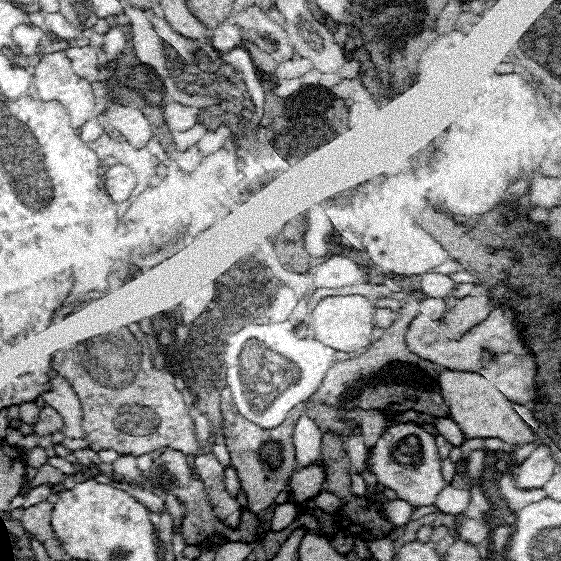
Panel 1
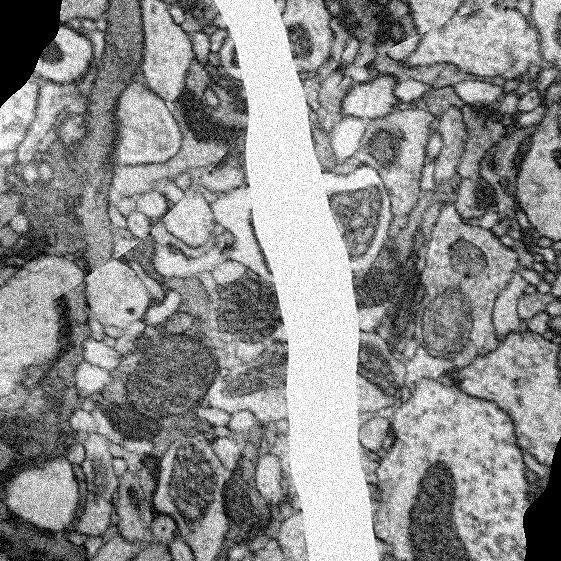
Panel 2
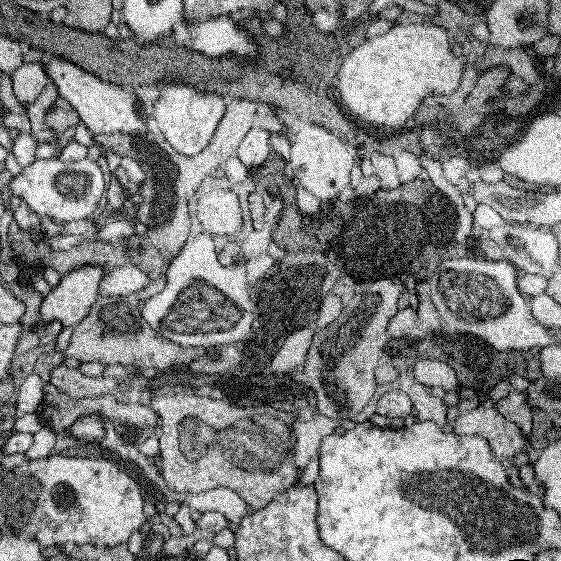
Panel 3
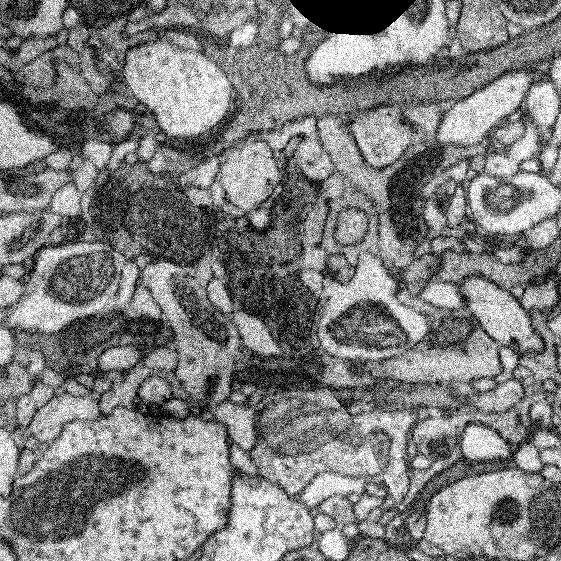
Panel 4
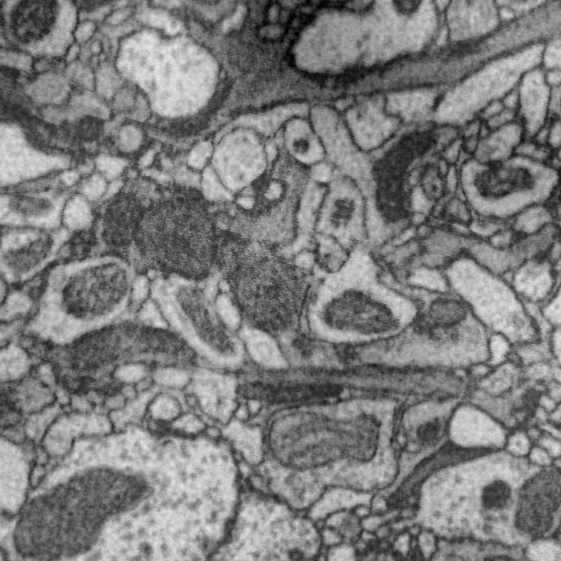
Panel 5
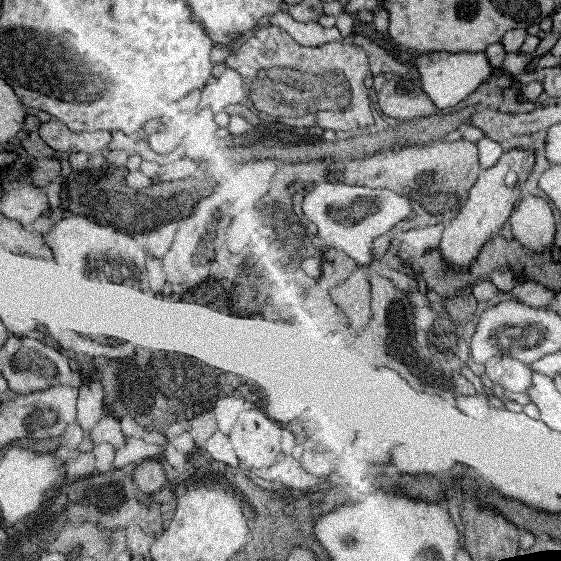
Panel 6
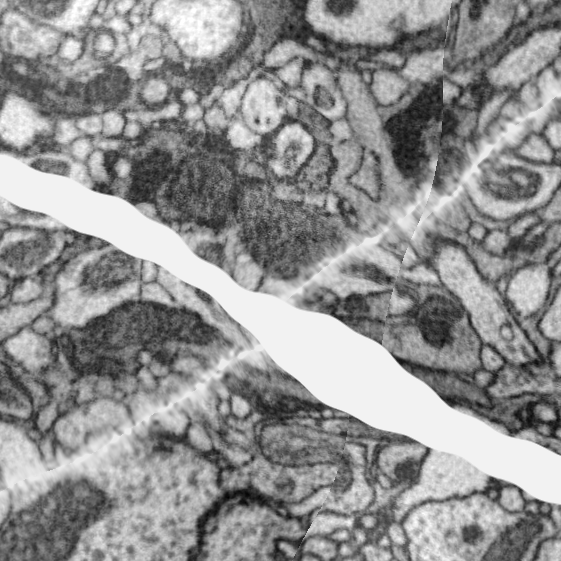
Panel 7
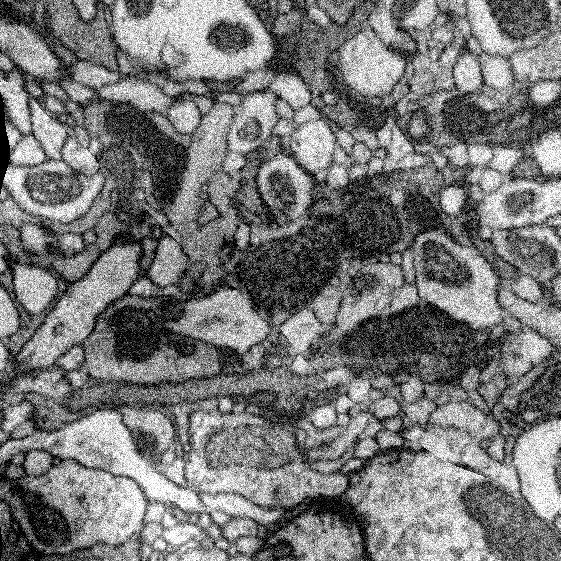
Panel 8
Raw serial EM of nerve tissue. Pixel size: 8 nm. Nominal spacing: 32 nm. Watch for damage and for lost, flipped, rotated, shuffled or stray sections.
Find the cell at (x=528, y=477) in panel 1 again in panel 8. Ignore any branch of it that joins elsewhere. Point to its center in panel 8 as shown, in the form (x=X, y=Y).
(x=49, y=131)

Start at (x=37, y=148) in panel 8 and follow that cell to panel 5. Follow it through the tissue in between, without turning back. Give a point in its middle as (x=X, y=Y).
(x=527, y=148)

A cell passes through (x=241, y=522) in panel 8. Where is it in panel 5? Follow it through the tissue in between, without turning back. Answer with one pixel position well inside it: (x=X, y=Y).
(x=346, y=523)

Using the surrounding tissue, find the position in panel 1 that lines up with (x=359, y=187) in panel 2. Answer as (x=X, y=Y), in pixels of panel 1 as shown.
(x=273, y=405)

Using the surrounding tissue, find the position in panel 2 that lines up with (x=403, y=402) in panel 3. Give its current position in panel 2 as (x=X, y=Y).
(x=369, y=442)

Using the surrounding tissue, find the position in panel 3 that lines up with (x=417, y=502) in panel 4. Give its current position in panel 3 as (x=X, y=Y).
(x=153, y=487)

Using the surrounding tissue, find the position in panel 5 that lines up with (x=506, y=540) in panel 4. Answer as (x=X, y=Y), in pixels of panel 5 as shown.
(x=496, y=525)

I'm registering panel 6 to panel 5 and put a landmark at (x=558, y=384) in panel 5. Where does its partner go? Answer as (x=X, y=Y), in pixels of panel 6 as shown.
(x=543, y=108)

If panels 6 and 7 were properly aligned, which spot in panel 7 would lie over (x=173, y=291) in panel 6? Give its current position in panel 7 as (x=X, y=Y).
(x=180, y=226)

